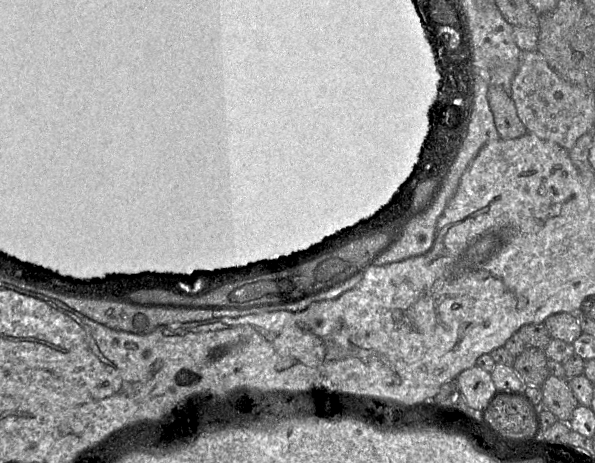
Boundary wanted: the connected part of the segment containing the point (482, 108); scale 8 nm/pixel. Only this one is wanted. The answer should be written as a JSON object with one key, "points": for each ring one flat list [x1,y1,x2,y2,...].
{"points":[[474,74,474,79,475,93,473,111,463,146,465,146,467,142,470,143,473,137,475,139,478,135,477,132,481,132,483,135,488,135,486,140,481,140,480,144,477,145,477,150,475,150,477,156,485,144,501,137,497,131,494,116,488,101,487,93,489,85,480,75]]}

